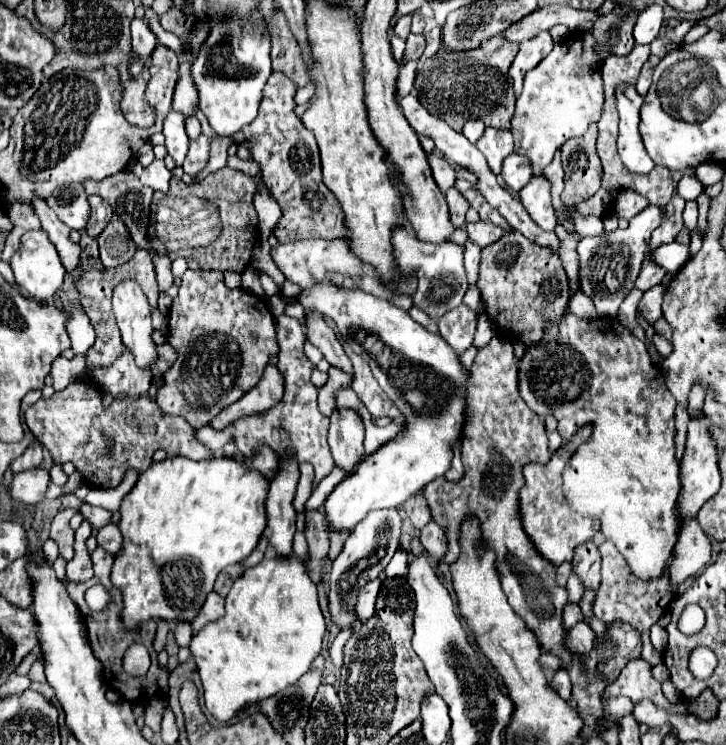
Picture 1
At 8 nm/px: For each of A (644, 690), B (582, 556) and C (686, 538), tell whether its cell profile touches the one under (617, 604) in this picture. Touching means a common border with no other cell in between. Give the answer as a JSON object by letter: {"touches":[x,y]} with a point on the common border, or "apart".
{"A":{"touches":[646,661]},"B":{"touches":[600,568]},"C":{"touches":[668,572]}}

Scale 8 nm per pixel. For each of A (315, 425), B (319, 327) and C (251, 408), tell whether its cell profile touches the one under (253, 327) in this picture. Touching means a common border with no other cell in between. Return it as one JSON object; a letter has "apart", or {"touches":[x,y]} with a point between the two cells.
{"A":{"touches":[276,337]},"B":"apart","C":{"touches":[243,394]}}

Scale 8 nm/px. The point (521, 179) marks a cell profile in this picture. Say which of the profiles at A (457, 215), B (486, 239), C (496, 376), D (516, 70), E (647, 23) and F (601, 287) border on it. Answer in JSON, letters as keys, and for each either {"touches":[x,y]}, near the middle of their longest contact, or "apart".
{"A":"apart","B":"apart","C":"apart","D":"apart","E":"apart","F":"apart"}

